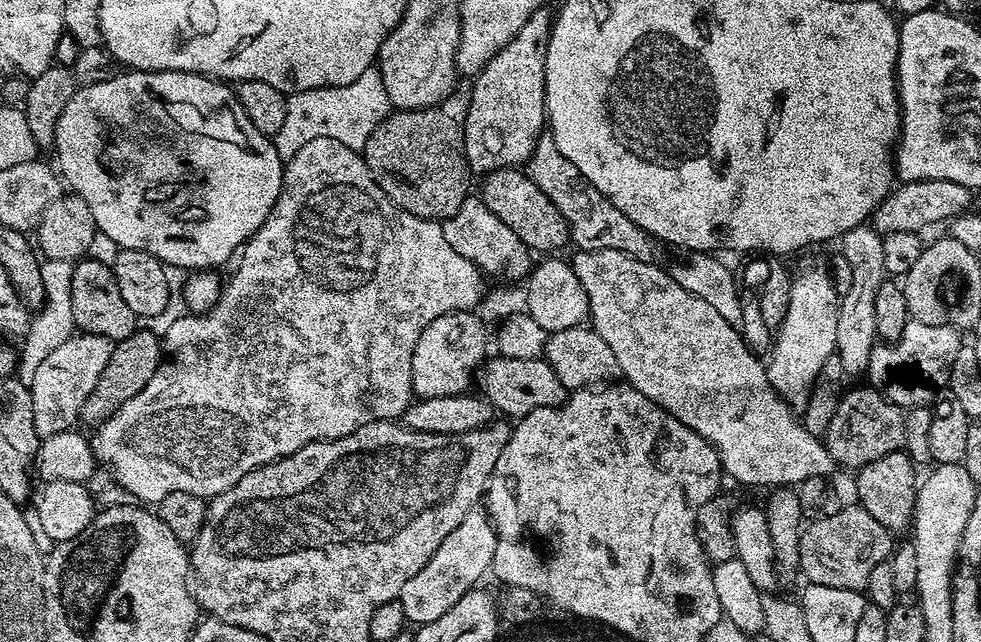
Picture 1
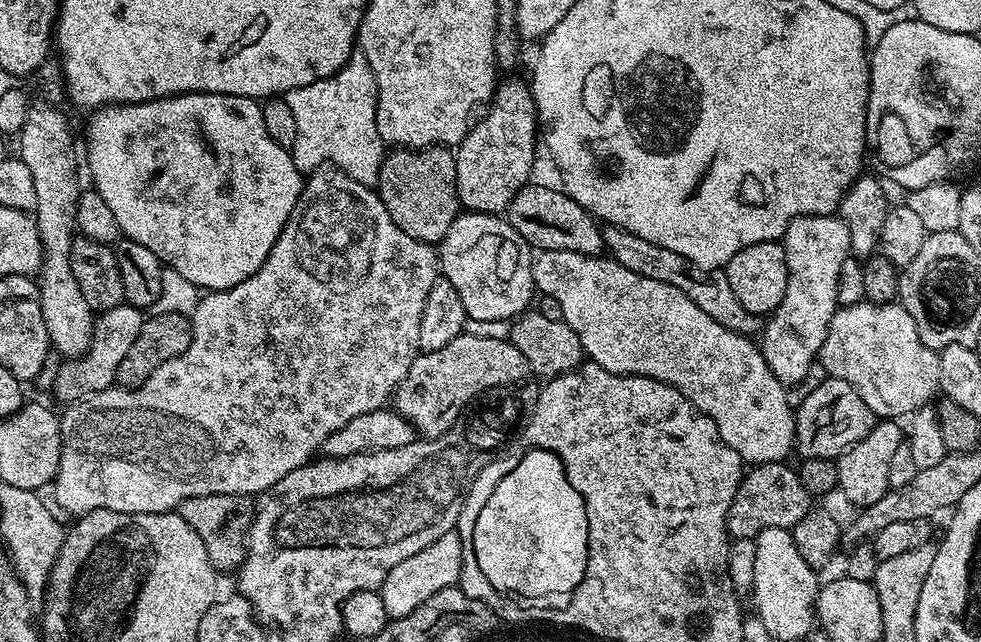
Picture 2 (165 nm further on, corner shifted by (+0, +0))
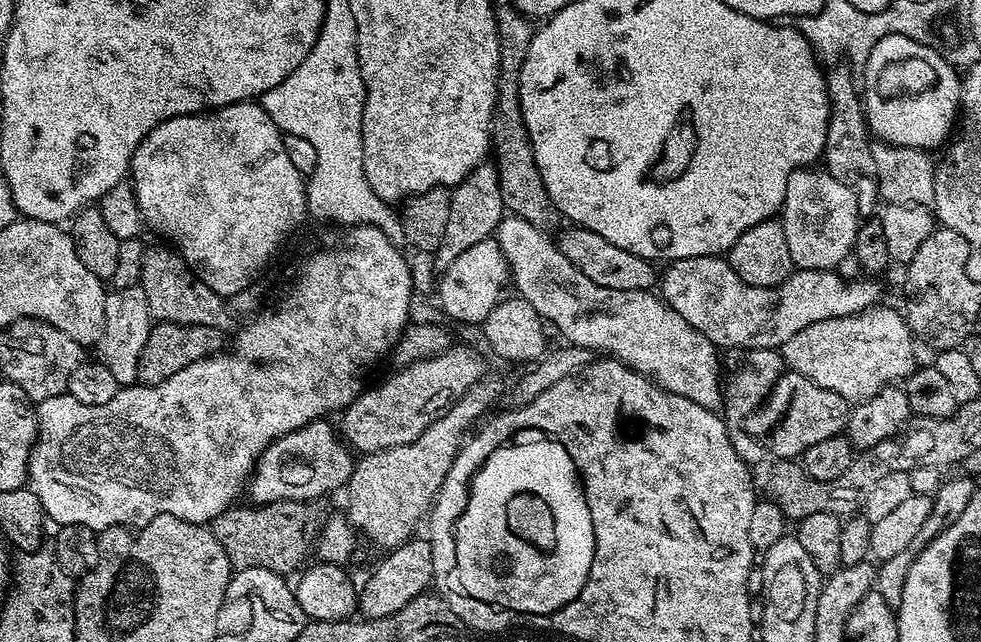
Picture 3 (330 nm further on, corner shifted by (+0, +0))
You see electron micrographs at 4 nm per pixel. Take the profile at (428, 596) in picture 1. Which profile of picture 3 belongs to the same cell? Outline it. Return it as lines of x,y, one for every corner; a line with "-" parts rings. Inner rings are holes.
413,538
402,546
391,549
388,556
368,576
368,581
358,588
358,612
363,619
386,618
414,598
425,595
432,584
434,554
431,543
424,538

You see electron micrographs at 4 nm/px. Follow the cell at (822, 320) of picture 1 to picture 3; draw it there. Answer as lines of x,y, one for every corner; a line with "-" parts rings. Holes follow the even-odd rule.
823,167
798,168
788,175
782,223
786,230
786,246
790,246
790,258
797,269
819,272
835,270
842,258
852,255
854,238
862,223
856,192
850,186
842,186
842,182
838,182
838,178
831,176

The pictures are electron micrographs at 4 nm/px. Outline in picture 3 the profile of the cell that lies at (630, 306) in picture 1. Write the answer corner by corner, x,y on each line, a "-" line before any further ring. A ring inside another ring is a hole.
508,214
496,227
494,238
502,246
502,254
512,271
512,283
515,291
549,325
552,324
565,337
569,344
577,344
590,349
593,354
607,354
611,359
641,372
649,380
656,381
661,388
678,394
682,398
690,398
690,402
698,402
703,408
719,409
722,404
722,356
715,344
706,338
678,310
674,310
659,295
651,291
638,290
606,290
606,286
598,286
598,282
590,282
566,254
559,250
557,241
549,233
530,226
522,218

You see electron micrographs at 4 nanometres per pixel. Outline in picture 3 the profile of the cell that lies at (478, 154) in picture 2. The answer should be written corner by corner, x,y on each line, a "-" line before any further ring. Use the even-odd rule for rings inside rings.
495,163
479,164
462,183
451,189
451,193
450,218
446,222
442,242
436,247
434,253
437,269
440,270
448,268
450,262
454,262
458,254
470,250
470,246
478,246
478,242
489,239
506,215

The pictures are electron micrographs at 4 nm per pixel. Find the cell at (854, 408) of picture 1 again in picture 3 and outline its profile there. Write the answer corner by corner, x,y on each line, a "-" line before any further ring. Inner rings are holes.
788,370
778,378
764,403
747,419
746,429
776,458
799,458
817,442
841,435
847,429
849,411
849,401
834,394
834,390
810,382
801,372

